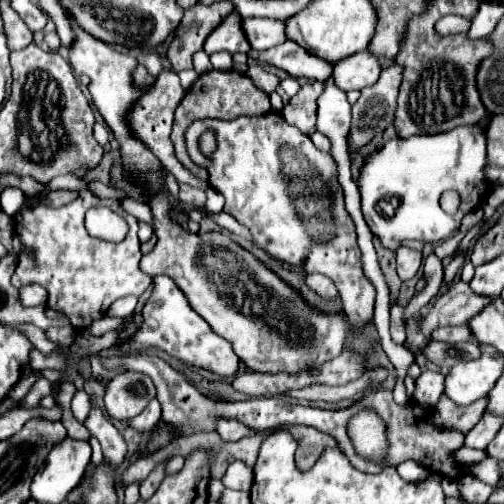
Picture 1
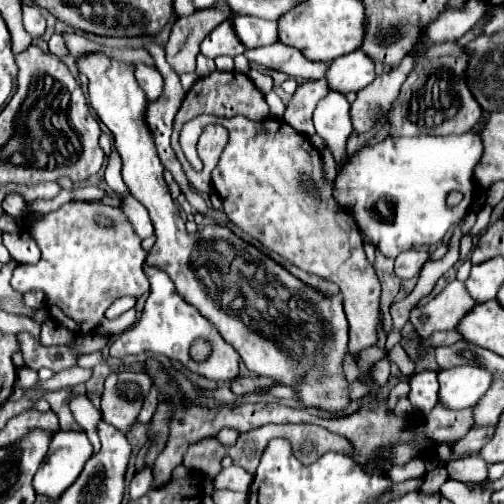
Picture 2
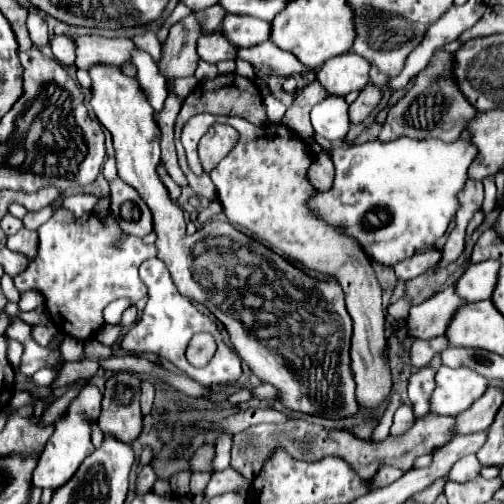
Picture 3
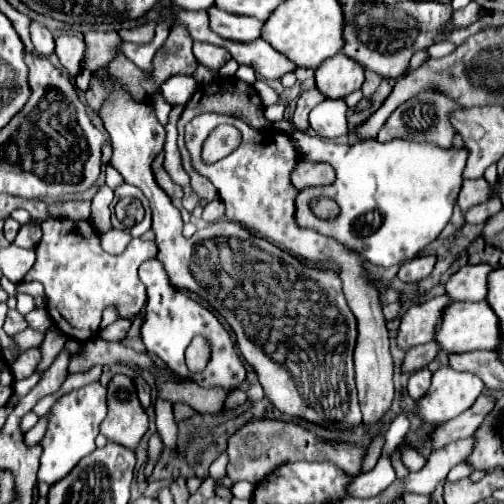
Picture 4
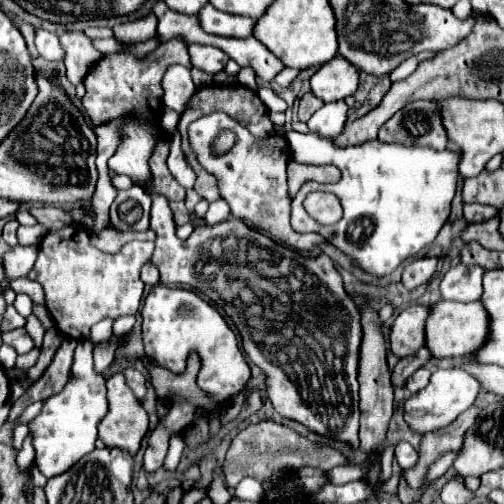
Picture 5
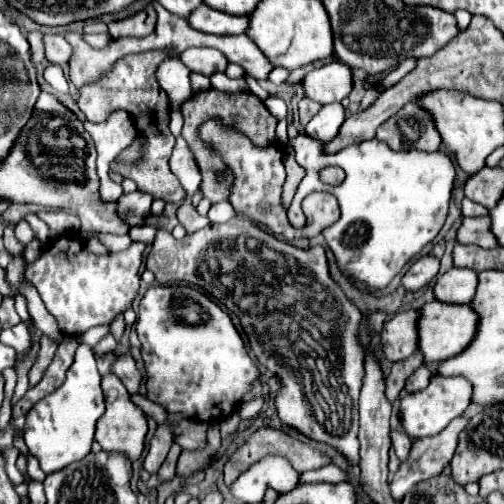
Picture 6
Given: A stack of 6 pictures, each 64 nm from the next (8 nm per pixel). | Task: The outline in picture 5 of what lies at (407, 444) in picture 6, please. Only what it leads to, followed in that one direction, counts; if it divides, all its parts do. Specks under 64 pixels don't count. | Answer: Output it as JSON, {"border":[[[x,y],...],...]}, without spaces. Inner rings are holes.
{"border":[[[400,441],[395,446],[395,458],[403,470],[408,470],[416,465],[418,454],[408,442]]]}

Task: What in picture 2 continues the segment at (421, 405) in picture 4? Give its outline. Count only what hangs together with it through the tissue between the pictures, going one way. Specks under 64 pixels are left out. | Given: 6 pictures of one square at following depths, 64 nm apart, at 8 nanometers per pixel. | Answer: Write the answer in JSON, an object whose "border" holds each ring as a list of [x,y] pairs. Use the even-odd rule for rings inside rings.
{"border":[[[454,366],[440,370],[440,404],[452,410],[474,406],[490,388],[492,372],[480,366]]]}

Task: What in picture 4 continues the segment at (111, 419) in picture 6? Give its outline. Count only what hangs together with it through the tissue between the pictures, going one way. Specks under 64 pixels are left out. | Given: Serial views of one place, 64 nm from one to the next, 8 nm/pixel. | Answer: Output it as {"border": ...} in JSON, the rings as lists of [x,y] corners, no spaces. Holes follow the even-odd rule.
{"border":[[[116,374],[108,384],[108,414],[100,424],[100,432],[130,450],[148,430],[146,410],[140,406],[136,386],[130,376]]]}

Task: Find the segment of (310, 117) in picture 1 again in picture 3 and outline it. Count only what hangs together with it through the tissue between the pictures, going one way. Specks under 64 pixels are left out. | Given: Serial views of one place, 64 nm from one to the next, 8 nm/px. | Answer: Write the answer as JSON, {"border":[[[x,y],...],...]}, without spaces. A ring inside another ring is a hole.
{"border":[[[318,82],[308,84],[306,88],[302,88],[296,94],[292,106],[286,110],[286,114],[282,118],[282,124],[292,128],[292,132],[296,132],[300,138],[312,140],[314,128],[310,124],[310,110],[314,104],[318,104],[326,96],[328,96],[328,92],[322,88],[322,84],[318,84]]]}

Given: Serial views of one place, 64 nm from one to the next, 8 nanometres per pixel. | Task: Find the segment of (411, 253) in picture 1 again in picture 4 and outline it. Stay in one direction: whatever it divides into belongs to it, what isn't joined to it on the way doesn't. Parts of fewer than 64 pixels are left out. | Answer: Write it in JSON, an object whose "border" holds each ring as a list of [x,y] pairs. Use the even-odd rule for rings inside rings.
{"border":[[[420,256],[420,258],[414,258],[414,260],[410,260],[410,262],[406,262],[406,264],[400,266],[398,278],[402,282],[416,284],[418,280],[426,278],[432,272],[434,264],[436,264],[436,256]]]}

